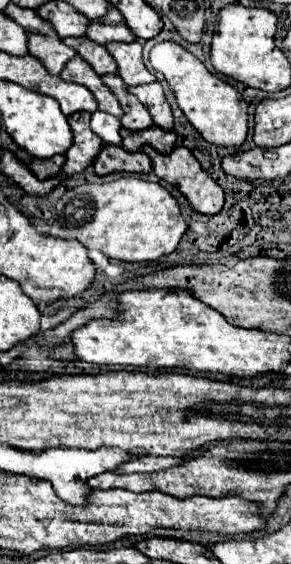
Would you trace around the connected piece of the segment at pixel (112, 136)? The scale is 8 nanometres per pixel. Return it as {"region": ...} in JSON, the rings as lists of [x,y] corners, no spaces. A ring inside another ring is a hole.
{"region":[[[93,112],[91,114],[91,130],[101,138],[103,144],[121,144],[121,136],[119,136],[119,128],[121,122],[119,118],[107,114],[107,112]]]}

